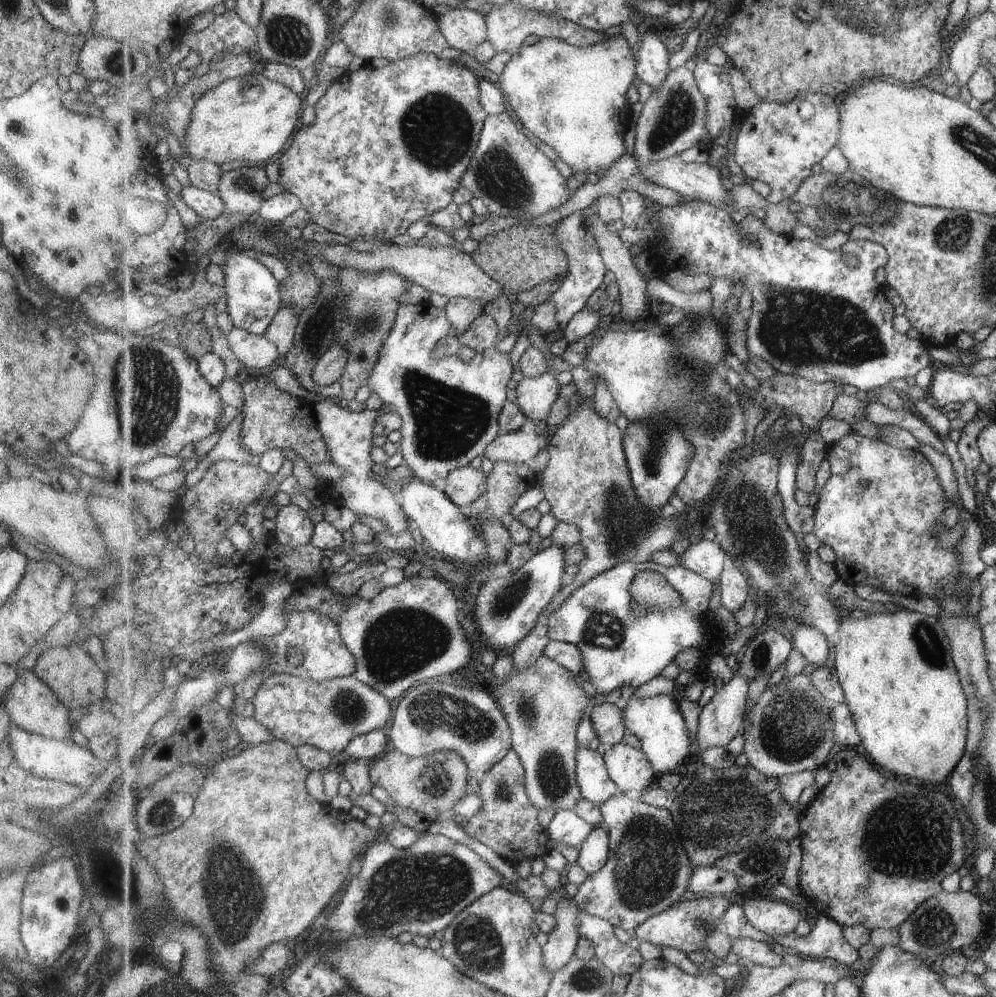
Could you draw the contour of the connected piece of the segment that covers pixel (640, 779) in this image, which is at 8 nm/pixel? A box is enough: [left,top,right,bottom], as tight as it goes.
[603,742,658,794]

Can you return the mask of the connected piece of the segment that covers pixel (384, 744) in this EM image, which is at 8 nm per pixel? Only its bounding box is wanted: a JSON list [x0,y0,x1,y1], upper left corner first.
[337,728,390,765]

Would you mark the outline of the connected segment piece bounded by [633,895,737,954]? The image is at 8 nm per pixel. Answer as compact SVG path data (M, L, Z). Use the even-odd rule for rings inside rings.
M703 895L702 898L693 898L693 900L681 900L671 906L667 912L658 914L647 920L639 928L636 928L633 935L643 942L660 946L662 948L675 948L683 954L689 952L707 952L707 940L711 938L711 932L719 928L723 922L723 918L731 905L736 903L737 898L723 895Z

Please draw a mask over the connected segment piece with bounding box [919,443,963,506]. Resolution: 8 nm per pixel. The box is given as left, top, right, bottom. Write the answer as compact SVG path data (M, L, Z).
M922 443L919 450L929 458L931 464L935 466L939 474L939 480L942 481L943 488L946 489L947 500L950 501L950 504L957 502L961 503L961 494L959 494L959 482L957 482L957 472L955 472L955 466L951 462L951 458L939 450L935 450L933 446Z

